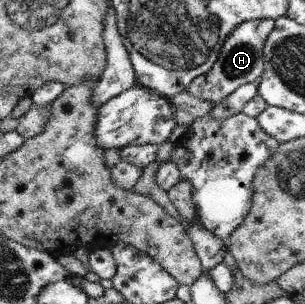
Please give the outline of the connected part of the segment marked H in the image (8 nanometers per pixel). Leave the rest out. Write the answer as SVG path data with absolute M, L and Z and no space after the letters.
M271 19L248 20L235 26L221 45L219 55L213 66L205 74L193 78L185 91L195 98L201 98L201 100L215 105L231 94L235 88L239 88L241 84L256 83L263 70L262 48L273 27L274 20Z

